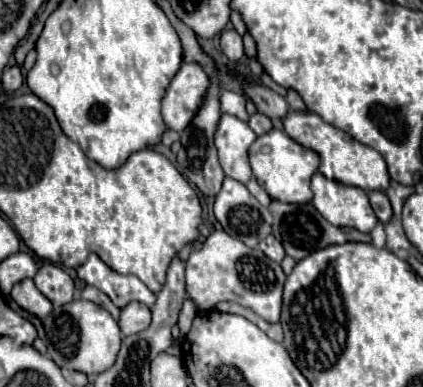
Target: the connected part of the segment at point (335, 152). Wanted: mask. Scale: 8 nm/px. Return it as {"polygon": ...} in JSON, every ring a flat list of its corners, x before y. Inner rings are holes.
{"polygon":[[291,111,285,119,283,119,283,125,285,125,285,133,295,139,299,145,307,147,307,149,313,149,319,157,321,157,321,165,319,165,319,171,331,179,331,181,339,181,343,185,351,185,351,187,359,187,363,191,387,191,389,183,391,183,391,177,387,173,387,163,383,161,383,157,355,141,351,135,347,135,345,131,325,123,319,115,315,113,297,113,297,111]]}

